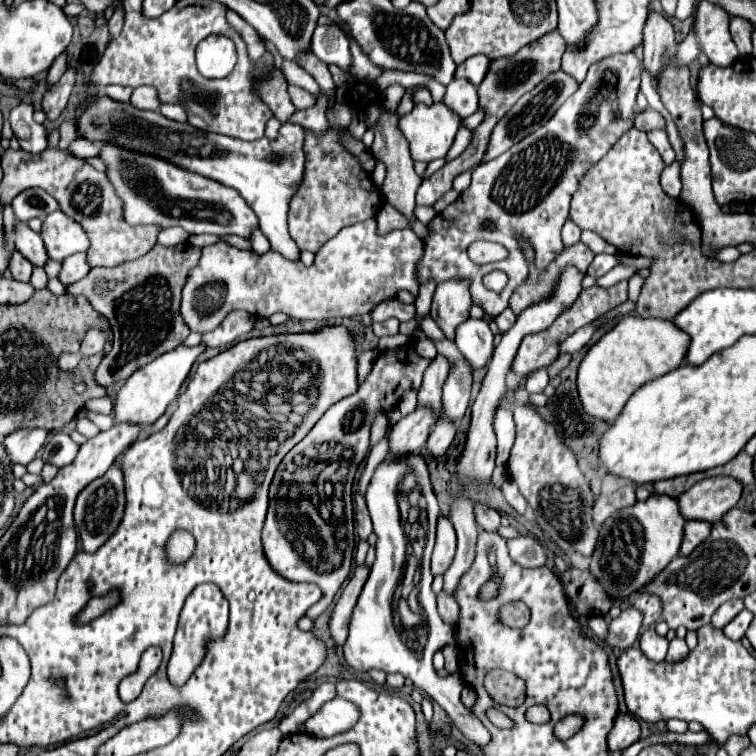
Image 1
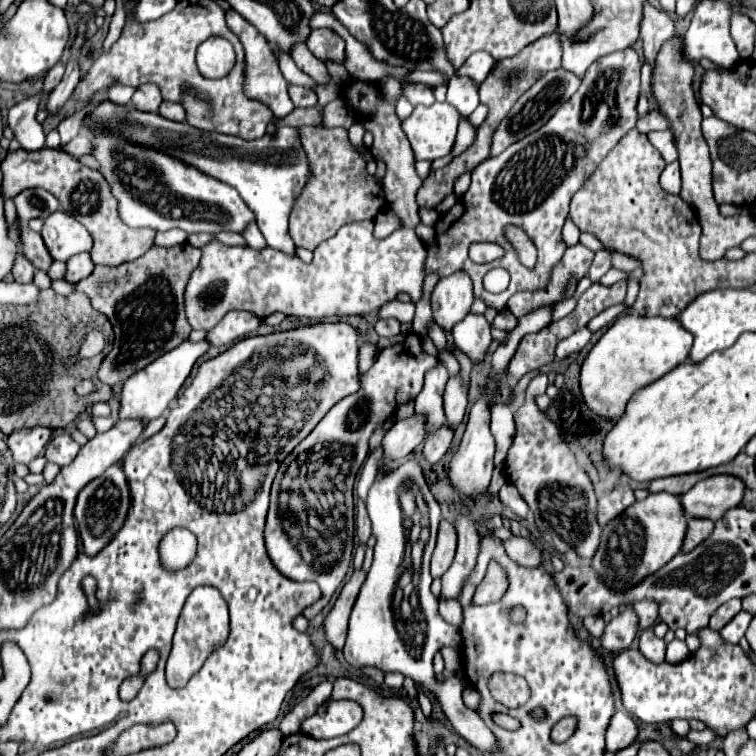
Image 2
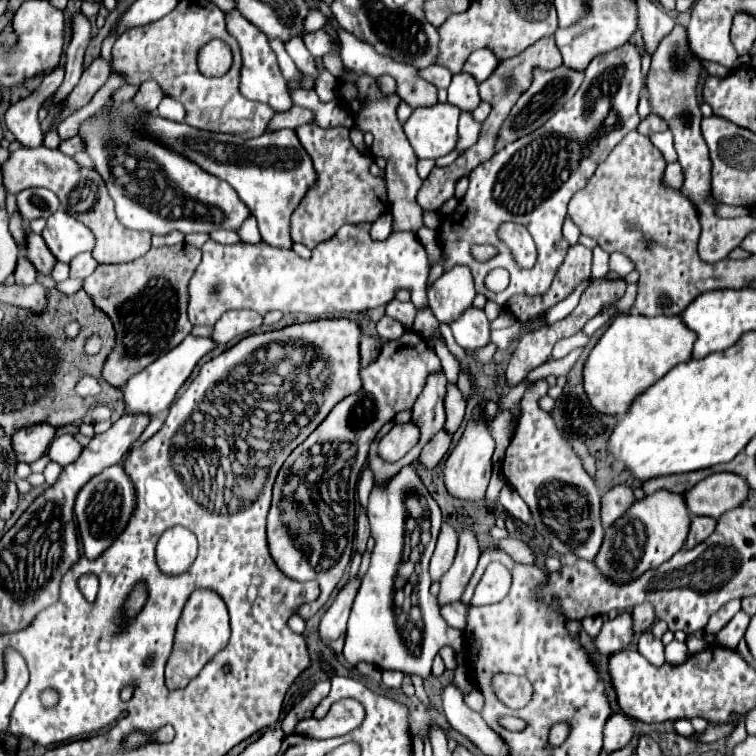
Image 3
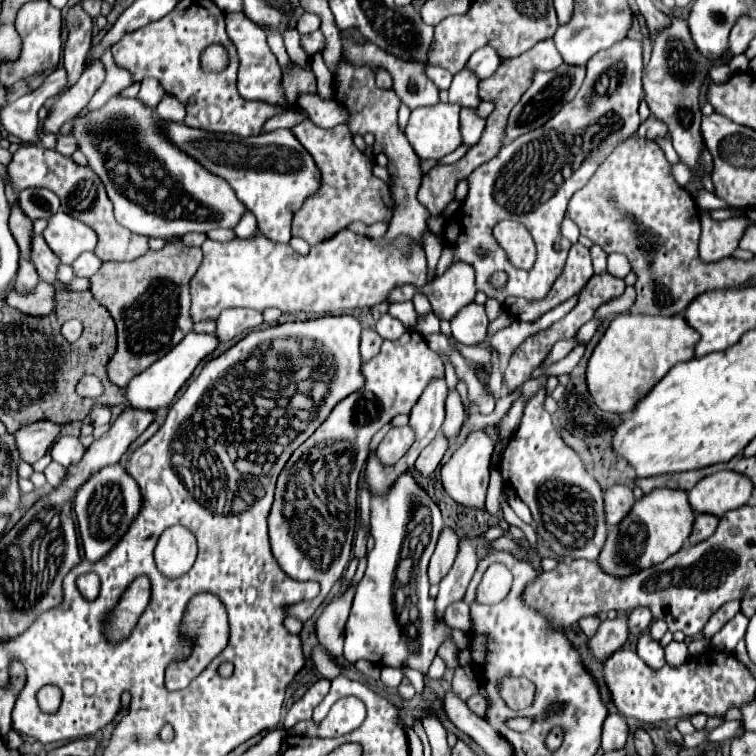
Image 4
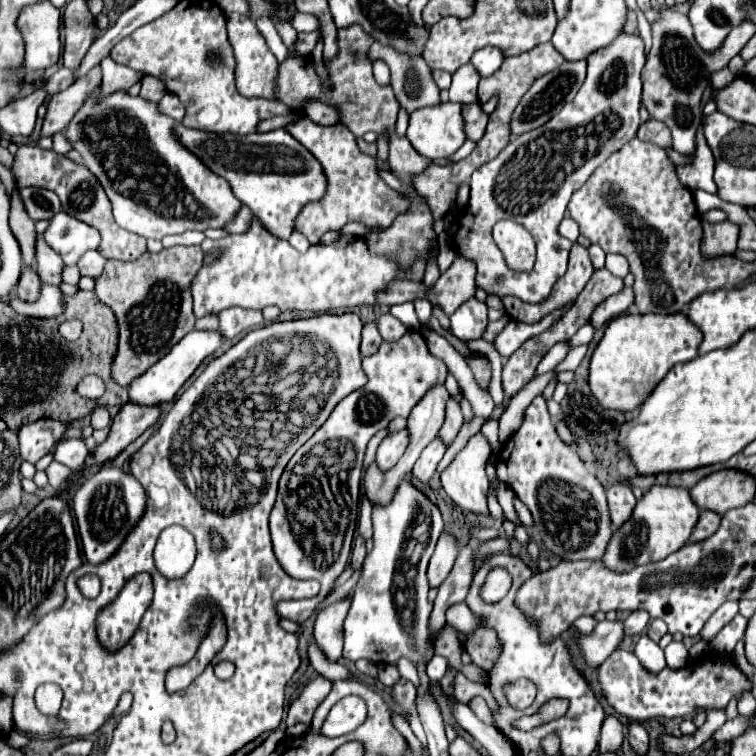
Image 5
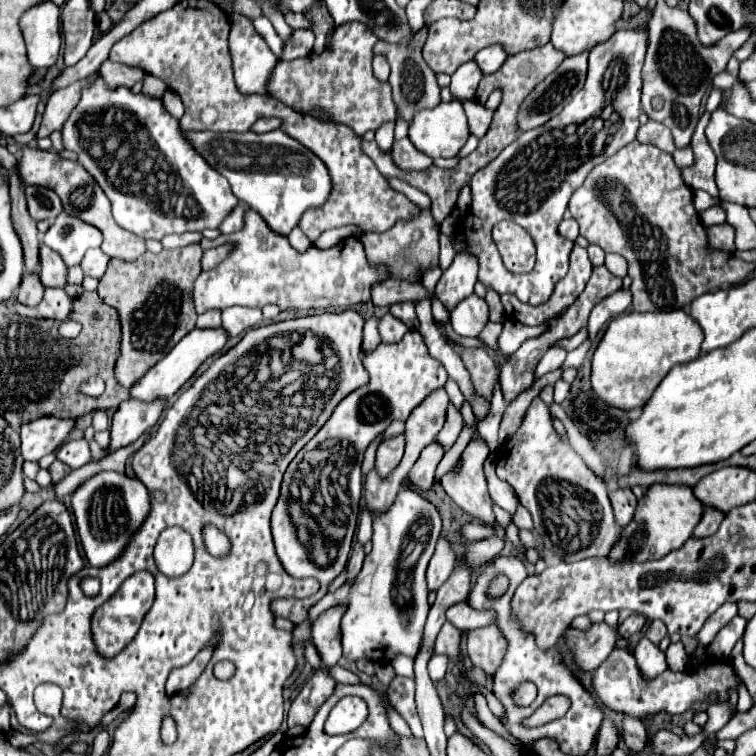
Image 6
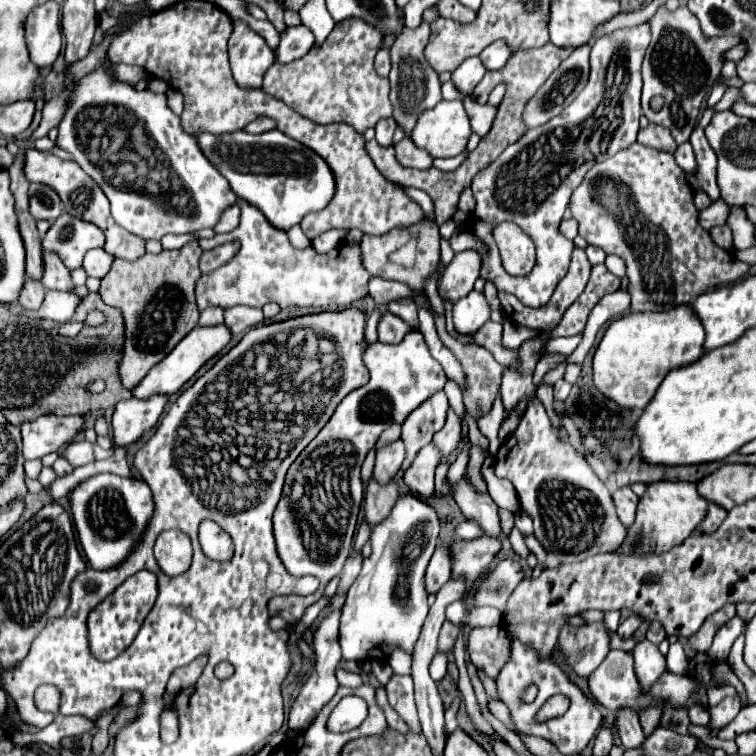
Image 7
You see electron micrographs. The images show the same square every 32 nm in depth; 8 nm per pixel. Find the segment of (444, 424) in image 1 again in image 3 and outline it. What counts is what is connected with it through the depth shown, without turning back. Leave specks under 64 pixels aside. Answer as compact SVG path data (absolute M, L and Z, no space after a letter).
M442 430L424 446L424 450L418 458L418 464L424 466L426 470L434 470L438 466L438 462L444 458L444 454L448 452L448 448L450 448L450 436Z

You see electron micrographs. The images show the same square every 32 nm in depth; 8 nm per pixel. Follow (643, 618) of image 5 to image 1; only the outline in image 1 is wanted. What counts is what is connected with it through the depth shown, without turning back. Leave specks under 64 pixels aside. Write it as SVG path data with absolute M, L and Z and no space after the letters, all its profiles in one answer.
M644 594L644 596L638 596L634 600L634 606L642 614L642 626L644 628L650 628L650 626L654 626L660 620L660 608L662 606L660 606L658 598Z

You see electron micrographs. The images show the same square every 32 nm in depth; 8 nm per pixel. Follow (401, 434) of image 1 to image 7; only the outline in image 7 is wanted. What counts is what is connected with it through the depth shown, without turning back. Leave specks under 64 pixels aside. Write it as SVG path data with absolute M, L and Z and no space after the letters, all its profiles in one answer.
M396 440L390 446L382 448L376 454L376 464L374 464L372 476L376 476L376 480L380 480L382 484L388 484L388 480L392 480L392 476L396 476L396 472L400 472L400 464L404 462L404 456L406 456L406 448L404 448L402 440Z

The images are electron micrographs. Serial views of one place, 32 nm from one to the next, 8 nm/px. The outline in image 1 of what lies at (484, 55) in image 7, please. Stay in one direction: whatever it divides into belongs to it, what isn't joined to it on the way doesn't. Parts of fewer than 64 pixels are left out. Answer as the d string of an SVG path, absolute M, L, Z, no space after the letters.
M476 54L456 68L456 78L466 78L474 86L478 86L484 80L488 68L490 68L490 58L484 54Z

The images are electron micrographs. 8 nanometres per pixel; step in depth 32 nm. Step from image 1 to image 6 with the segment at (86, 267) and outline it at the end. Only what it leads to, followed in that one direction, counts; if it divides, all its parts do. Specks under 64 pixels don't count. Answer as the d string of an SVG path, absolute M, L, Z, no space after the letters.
M94 248L94 250L86 252L86 256L82 258L80 268L84 270L86 276L100 278L108 270L108 262L110 262L110 256L104 256L104 252L100 252L100 248Z

